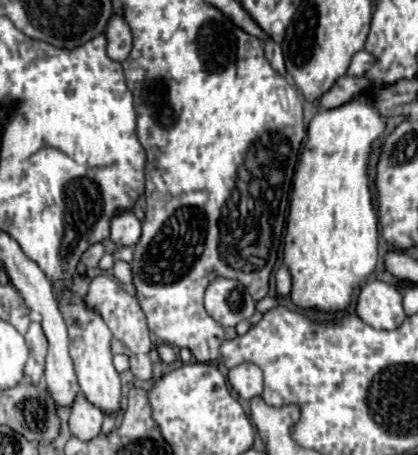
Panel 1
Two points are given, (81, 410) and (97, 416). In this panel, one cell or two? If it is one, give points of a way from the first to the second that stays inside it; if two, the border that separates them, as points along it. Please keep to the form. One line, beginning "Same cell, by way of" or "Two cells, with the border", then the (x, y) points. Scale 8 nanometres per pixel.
Same cell, by way of (89, 412)

